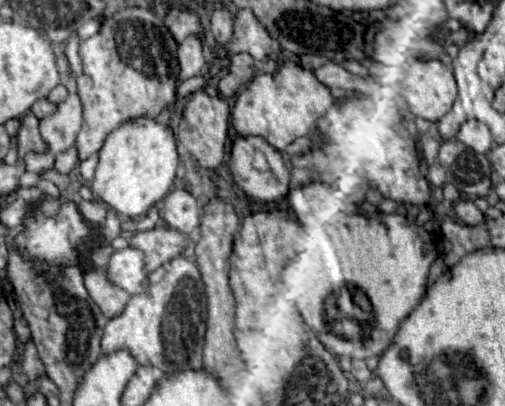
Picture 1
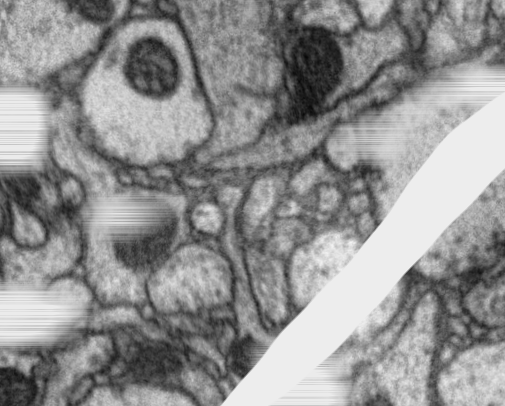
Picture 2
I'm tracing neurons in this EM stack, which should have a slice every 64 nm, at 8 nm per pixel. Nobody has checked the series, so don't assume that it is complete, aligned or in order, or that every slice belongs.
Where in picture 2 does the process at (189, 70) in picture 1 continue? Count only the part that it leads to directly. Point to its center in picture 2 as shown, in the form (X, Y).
(346, 362)

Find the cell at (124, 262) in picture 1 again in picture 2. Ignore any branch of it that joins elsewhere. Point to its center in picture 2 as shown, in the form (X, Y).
(343, 149)

